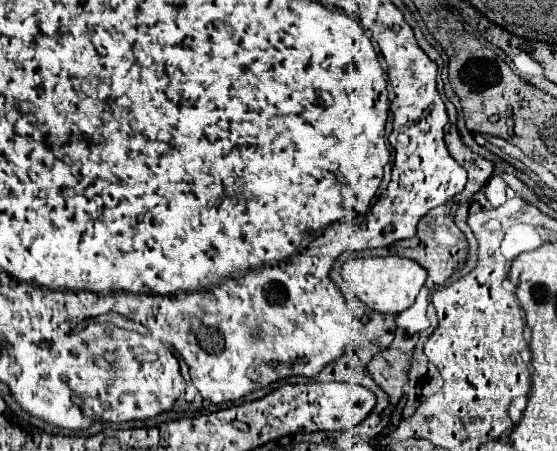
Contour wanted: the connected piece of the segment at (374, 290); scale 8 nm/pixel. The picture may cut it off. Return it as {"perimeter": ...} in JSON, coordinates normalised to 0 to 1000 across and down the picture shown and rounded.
{"perimeter":[[[675,568],[675,572],[632,572],[614,590],[614,616],[628,630],[636,656],[668,687],[689,696],[718,696],[736,683],[765,625],[765,599],[722,568]]]}

